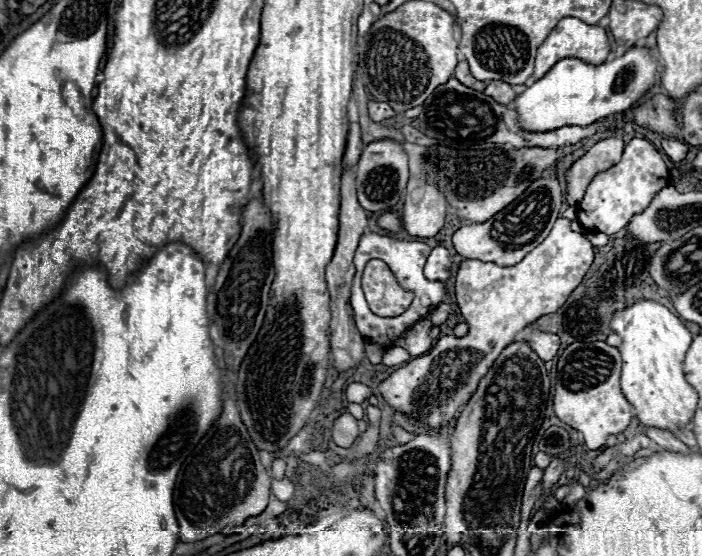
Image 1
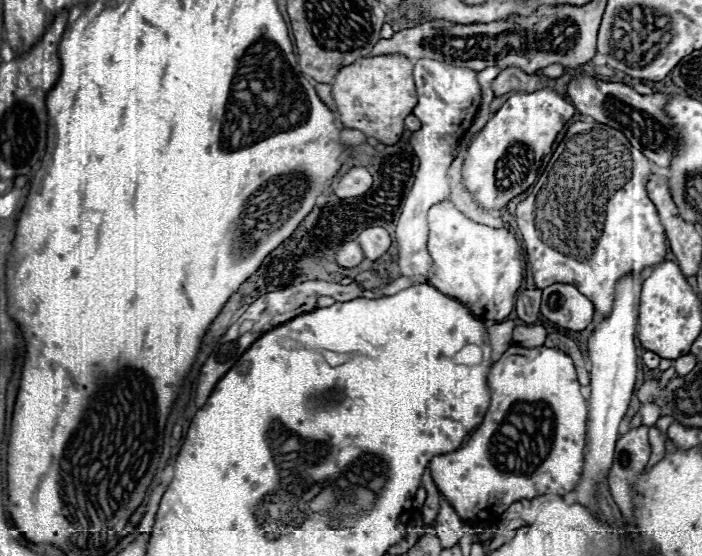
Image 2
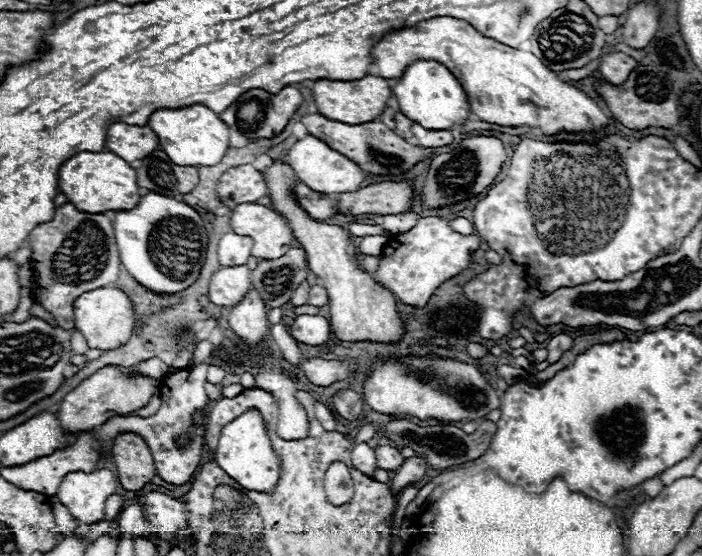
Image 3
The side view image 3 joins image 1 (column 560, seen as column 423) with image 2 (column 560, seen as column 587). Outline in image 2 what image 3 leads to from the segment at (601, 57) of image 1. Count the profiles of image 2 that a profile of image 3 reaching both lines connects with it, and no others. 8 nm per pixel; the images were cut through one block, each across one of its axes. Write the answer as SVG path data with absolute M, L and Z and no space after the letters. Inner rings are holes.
M550 88L512 94L468 148L464 184L474 194L476 202L488 210L504 208L514 196L530 188L538 178L538 164L552 150L558 132L574 112L574 106Z

